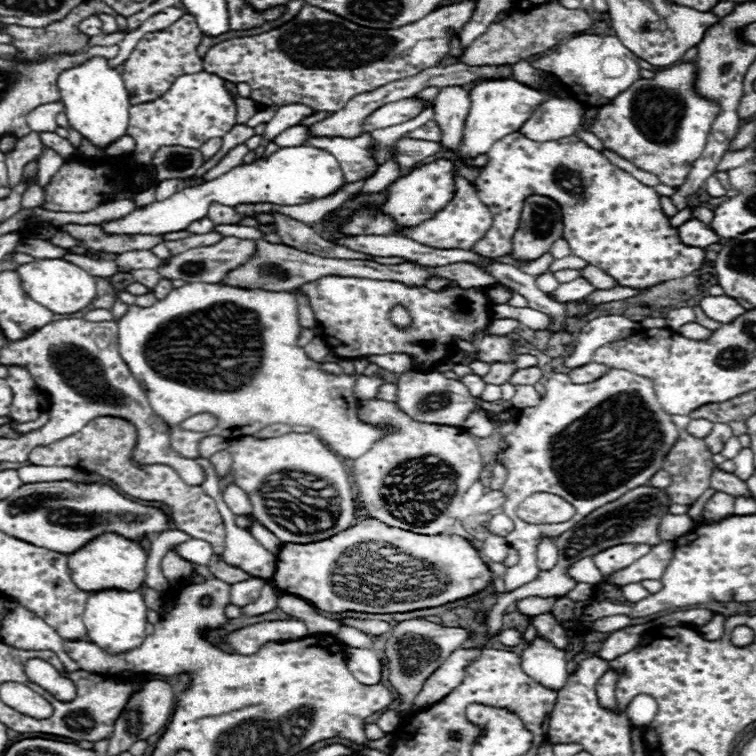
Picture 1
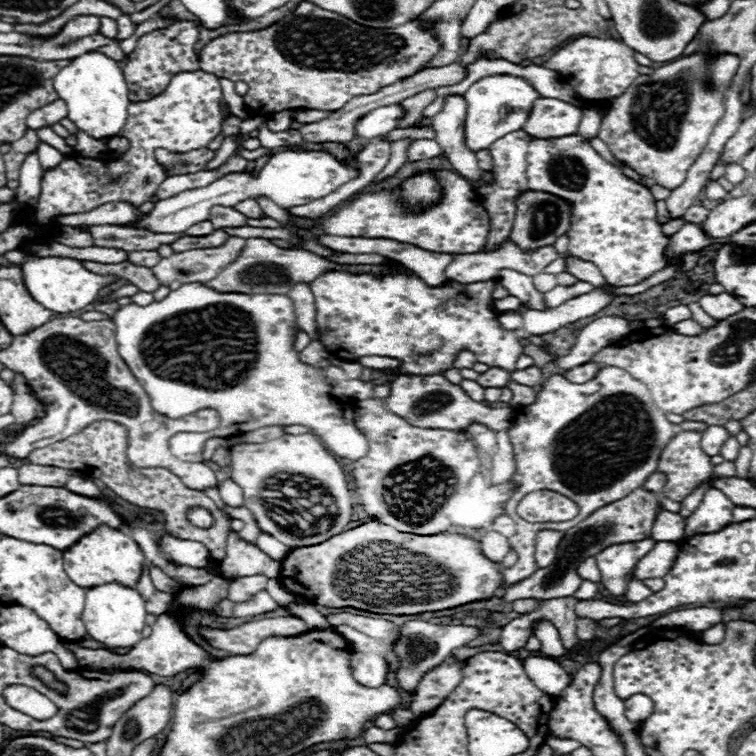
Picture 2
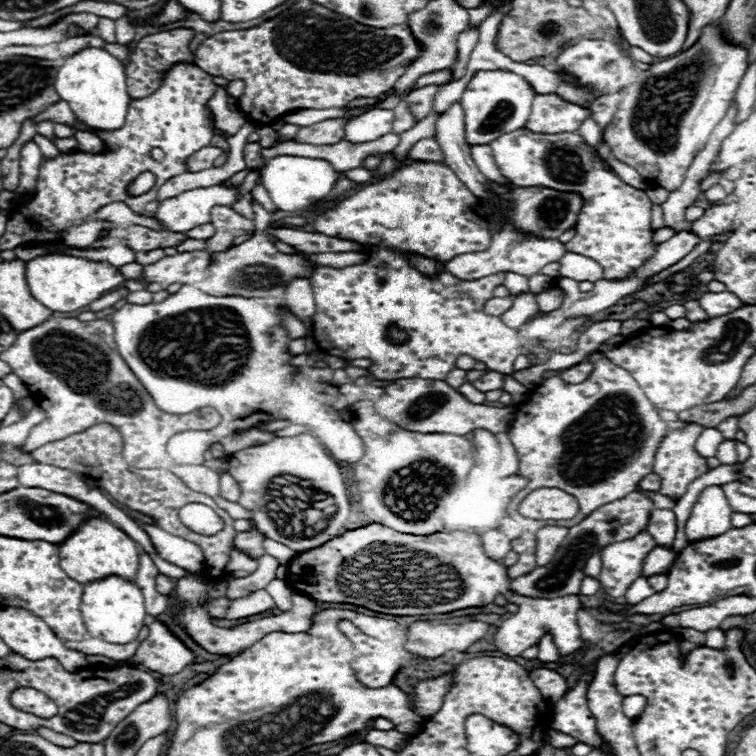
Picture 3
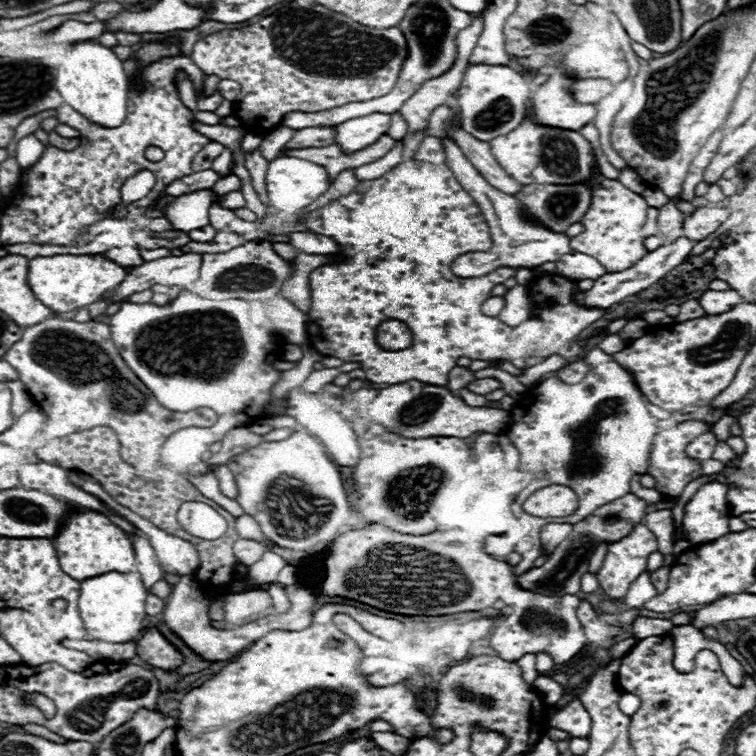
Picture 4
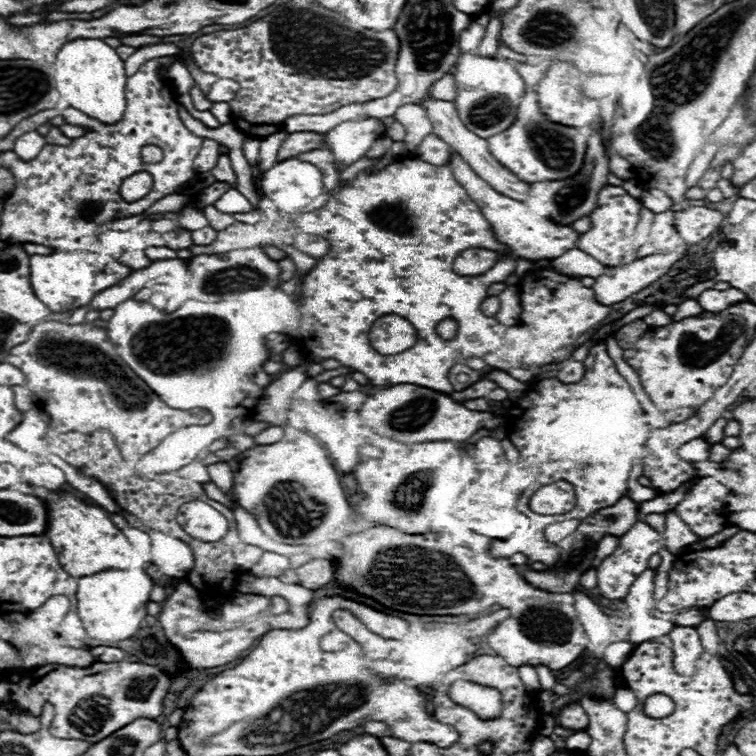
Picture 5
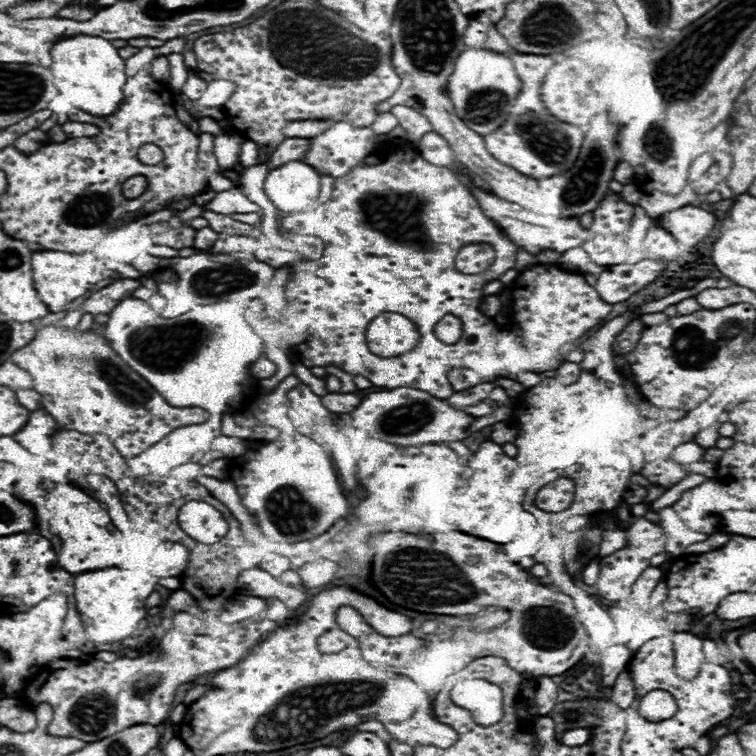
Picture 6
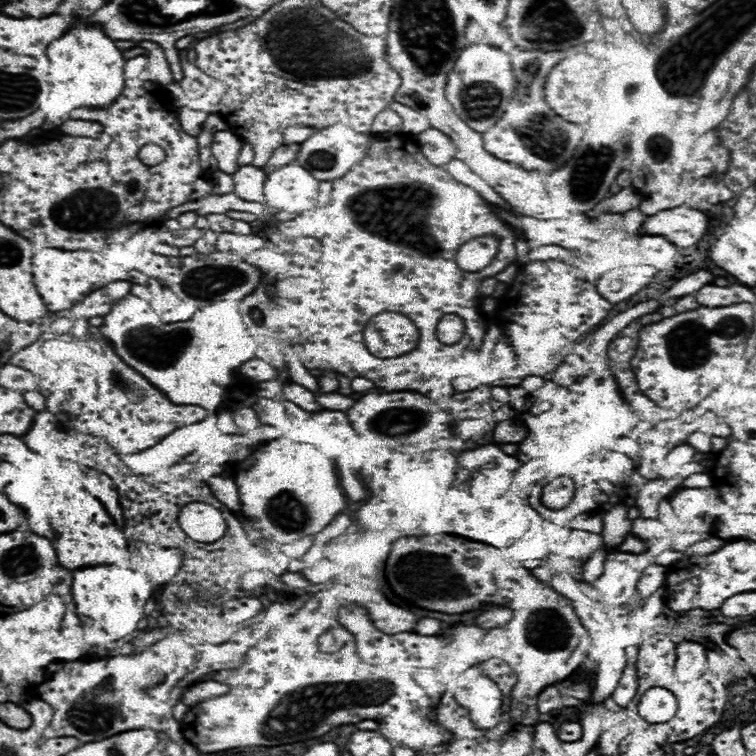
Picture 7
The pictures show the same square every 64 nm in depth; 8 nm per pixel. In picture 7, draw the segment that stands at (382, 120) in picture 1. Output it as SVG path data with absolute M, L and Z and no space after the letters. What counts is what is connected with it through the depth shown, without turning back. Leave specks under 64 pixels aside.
M334 124L334 126L318 130L302 144L302 148L296 156L296 164L308 168L312 172L312 176L316 176L316 180L320 180L320 182L336 180L336 178L344 176L354 164L358 164L366 156L370 142L372 142L372 134L358 134L344 124Z

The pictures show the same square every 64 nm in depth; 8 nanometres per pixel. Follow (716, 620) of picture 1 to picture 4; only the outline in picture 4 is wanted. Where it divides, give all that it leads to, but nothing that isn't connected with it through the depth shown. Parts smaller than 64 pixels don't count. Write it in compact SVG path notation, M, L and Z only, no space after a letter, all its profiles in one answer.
M710 640L708 648L710 648L712 652L716 652L716 654L718 654L718 658L720 658L720 664L722 664L722 670L724 670L726 678L728 678L732 684L740 686L740 684L742 684L742 674L744 674L744 670L742 670L742 666L740 666L740 662L738 662L736 658L732 658L732 656L730 656L730 652L726 650L726 646L724 646L724 644L720 644L718 640Z

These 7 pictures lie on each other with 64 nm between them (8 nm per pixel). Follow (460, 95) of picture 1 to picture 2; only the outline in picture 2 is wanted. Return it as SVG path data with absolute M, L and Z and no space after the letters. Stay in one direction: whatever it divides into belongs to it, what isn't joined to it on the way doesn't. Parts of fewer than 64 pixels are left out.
M448 96L440 114L432 118L432 124L436 130L436 142L444 150L446 158L460 172L460 176L464 176L476 186L482 176L482 170L476 164L474 152L468 150L464 144L466 110L468 110L468 104L464 96Z

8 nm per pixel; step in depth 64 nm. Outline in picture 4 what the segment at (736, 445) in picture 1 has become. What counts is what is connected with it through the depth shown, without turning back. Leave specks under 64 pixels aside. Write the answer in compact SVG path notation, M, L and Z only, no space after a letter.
M718 442L716 448L714 448L714 456L712 458L726 464L726 462L732 462L736 458L736 454L734 454L734 450L726 442Z

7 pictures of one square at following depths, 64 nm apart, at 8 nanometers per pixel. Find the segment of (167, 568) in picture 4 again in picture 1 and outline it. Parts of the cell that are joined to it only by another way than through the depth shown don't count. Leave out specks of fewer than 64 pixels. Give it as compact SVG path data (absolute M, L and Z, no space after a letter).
M198 538L178 544L176 550L180 556L184 556L184 560L192 560L192 564L208 564L212 556L212 546L206 540L198 540Z

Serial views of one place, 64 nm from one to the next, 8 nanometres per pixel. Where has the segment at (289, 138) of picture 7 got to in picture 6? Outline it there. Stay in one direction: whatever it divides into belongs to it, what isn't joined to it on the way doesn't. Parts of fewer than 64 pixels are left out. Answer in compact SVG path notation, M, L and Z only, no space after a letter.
M296 120L288 122L284 128L284 136L318 136L328 130L328 120Z

